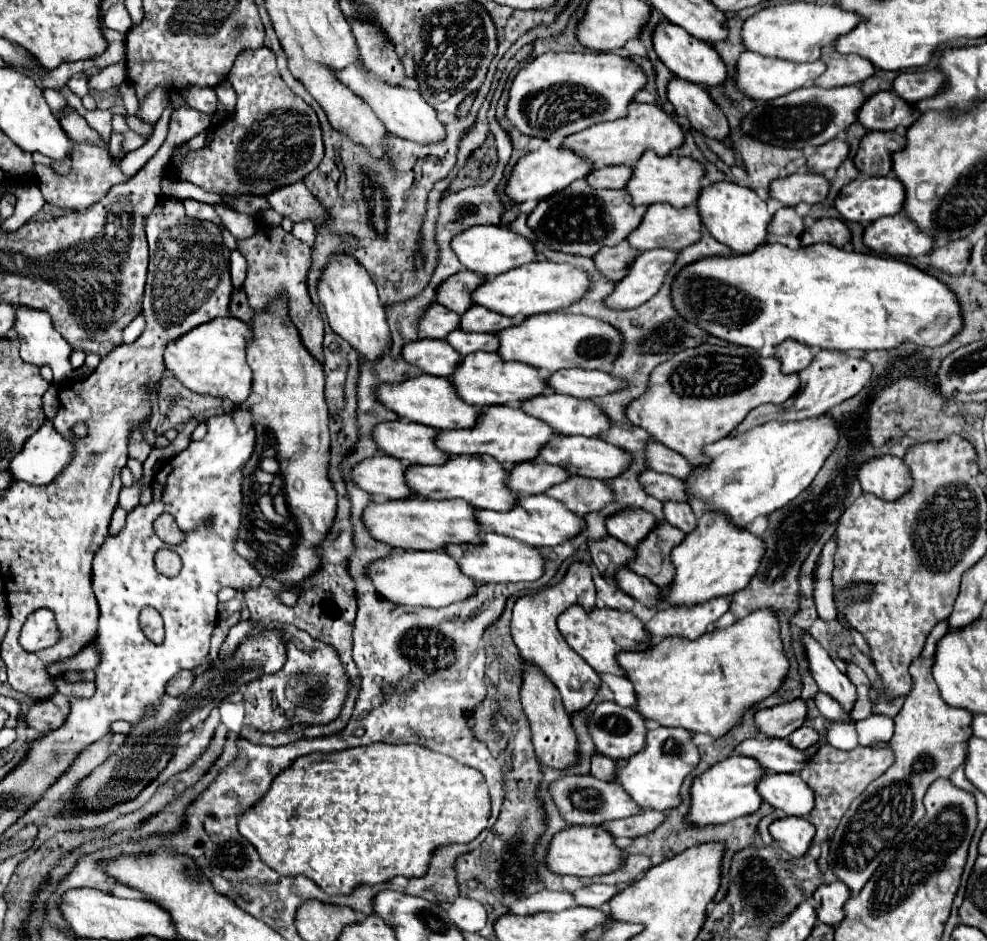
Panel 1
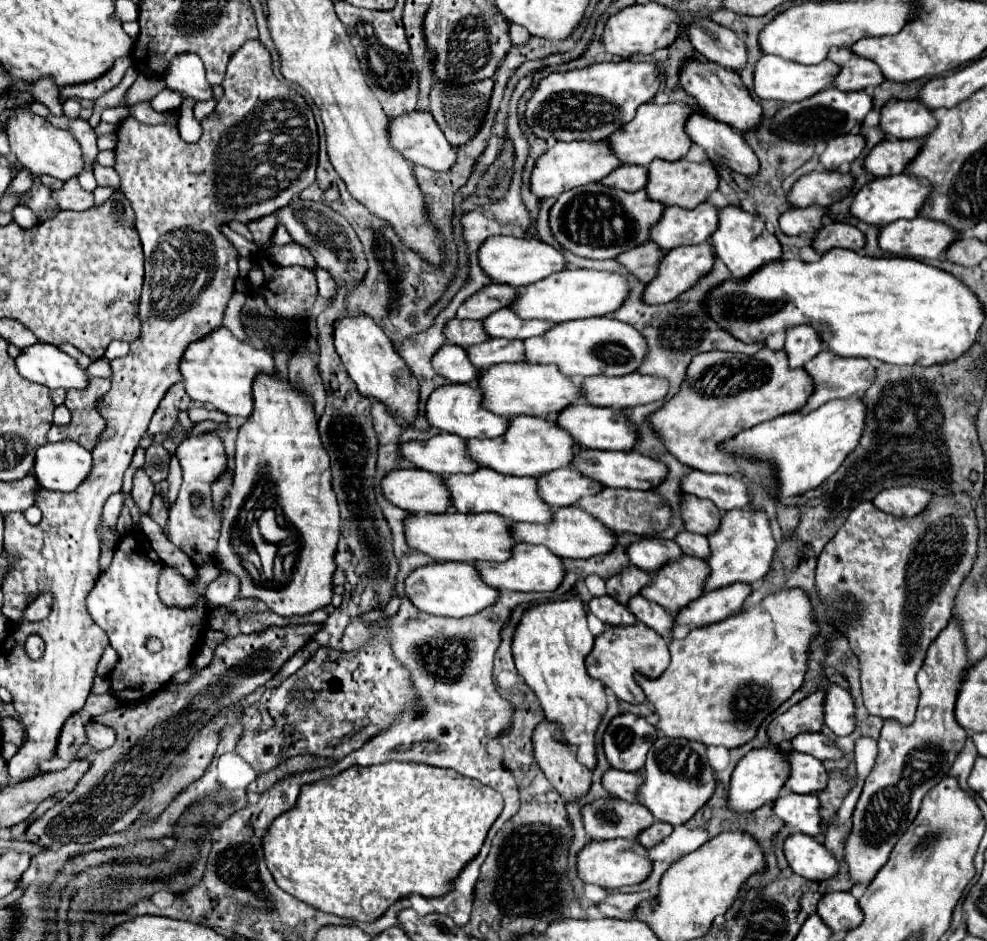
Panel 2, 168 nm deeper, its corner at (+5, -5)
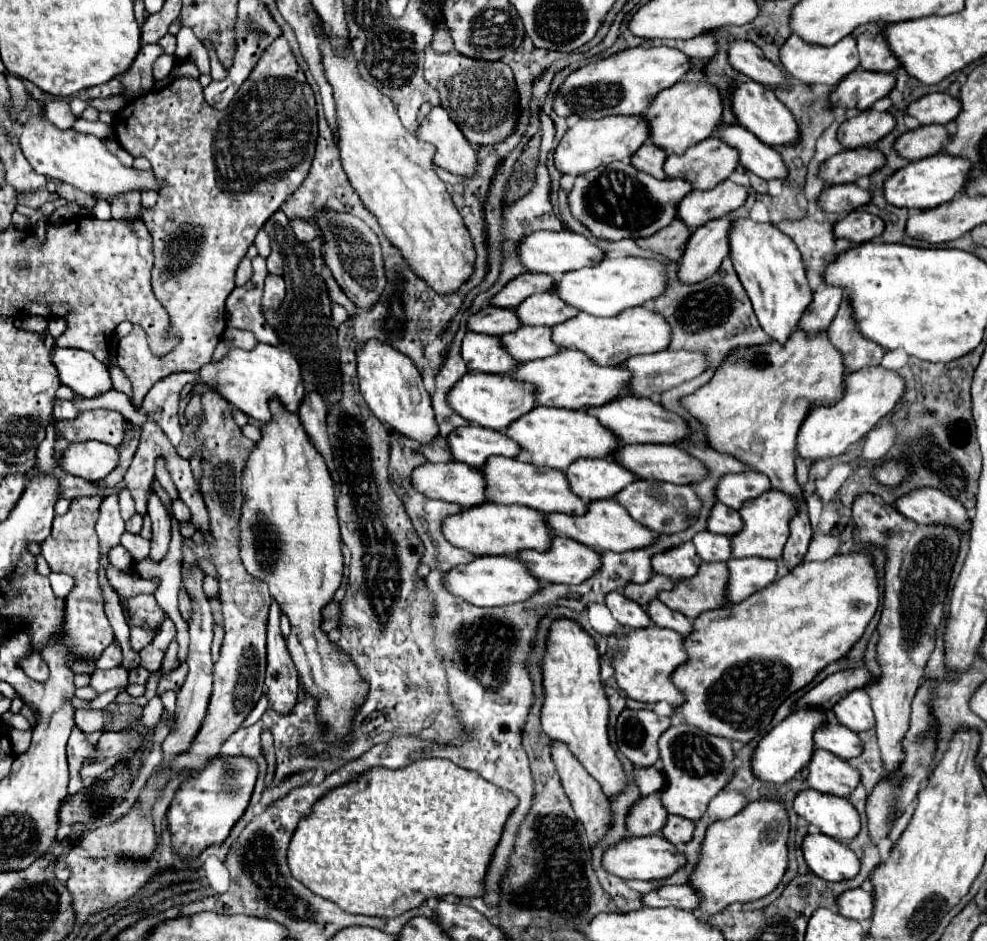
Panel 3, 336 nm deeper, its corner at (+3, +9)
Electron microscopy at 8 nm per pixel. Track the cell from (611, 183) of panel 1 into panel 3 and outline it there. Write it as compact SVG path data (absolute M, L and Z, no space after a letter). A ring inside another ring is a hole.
M645 142L633 156L631 156L631 166L645 172L645 174L651 174L653 178L657 180L663 180L665 178L665 172L663 172L663 162L665 162L667 154L657 148L655 144L651 142Z

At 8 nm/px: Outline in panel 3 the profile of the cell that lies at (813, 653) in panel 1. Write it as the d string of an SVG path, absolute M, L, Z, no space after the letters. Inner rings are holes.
M863 688L845 694L845 698L841 698L841 702L837 702L837 706L833 708L833 714L843 726L847 726L853 732L863 732L875 726L869 696Z

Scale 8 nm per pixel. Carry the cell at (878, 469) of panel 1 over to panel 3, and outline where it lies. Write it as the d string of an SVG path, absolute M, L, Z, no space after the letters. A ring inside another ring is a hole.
M927 486L897 498L895 508L919 524L949 524L959 532L971 528L965 508L955 498Z

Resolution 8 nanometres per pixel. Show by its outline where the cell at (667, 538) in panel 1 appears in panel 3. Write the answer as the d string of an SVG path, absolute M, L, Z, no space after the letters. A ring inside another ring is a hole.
M701 562L697 574L675 582L673 590L661 590L659 600L669 608L683 612L687 618L697 618L705 610L719 608L727 602L727 564L725 562Z

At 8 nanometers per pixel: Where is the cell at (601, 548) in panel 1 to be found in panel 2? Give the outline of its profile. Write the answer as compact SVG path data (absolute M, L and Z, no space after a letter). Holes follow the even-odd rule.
M631 566L627 568L627 576L615 576L615 580L607 580L607 594L615 598L619 604L627 604L651 582L653 582L651 574L641 572L639 568Z

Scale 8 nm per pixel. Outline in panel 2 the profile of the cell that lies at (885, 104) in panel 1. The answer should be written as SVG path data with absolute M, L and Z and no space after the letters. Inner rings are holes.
M893 100L881 110L881 128L891 138L927 138L935 126L933 110L919 100Z

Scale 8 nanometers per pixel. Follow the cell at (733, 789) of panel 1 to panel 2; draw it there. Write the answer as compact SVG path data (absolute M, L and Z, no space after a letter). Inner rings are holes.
M779 746L751 750L745 758L739 760L739 764L733 770L731 788L729 788L729 808L739 812L753 812L767 802L775 802L781 788L787 782L789 772L791 764L787 764L787 754Z

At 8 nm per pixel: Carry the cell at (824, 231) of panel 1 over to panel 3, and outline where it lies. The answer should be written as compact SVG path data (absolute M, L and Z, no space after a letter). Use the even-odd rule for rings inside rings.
M853 210L833 224L835 238L847 238L853 244L869 242L875 236L881 236L881 232L883 232L883 220L865 210Z

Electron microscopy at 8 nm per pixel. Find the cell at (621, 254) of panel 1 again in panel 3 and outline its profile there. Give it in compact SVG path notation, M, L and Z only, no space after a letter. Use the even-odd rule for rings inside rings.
M673 220L669 226L665 226L665 230L659 230L649 238L637 238L635 242L639 248L651 250L655 254L665 256L671 262L677 262L683 254L683 248L689 236L691 236L691 230L681 220Z

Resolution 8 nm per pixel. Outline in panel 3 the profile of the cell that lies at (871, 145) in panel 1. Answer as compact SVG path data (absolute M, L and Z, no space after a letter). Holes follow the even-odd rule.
M919 126L915 130L901 134L895 140L893 148L903 160L911 162L941 152L941 146L947 142L947 138L949 138L947 126Z

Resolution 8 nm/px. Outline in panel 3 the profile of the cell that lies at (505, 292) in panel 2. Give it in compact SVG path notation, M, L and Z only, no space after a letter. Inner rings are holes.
M525 272L519 274L517 278L509 280L507 286L491 298L493 306L501 308L515 308L519 302L523 302L527 296L535 292L547 292L555 286L555 278L549 274L535 274L535 272Z

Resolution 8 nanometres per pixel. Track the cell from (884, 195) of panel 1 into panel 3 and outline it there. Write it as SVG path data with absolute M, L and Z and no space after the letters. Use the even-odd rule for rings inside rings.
M935 154L935 156L921 158L917 162L911 162L905 168L901 168L901 170L893 172L891 176L887 176L885 184L883 184L883 194L885 194L887 202L893 204L893 206L903 206L903 208L933 208L933 206L949 202L955 194L959 194L963 190L963 186L965 186L965 178L967 176L969 176L969 162L965 158L953 158L949 154Z

